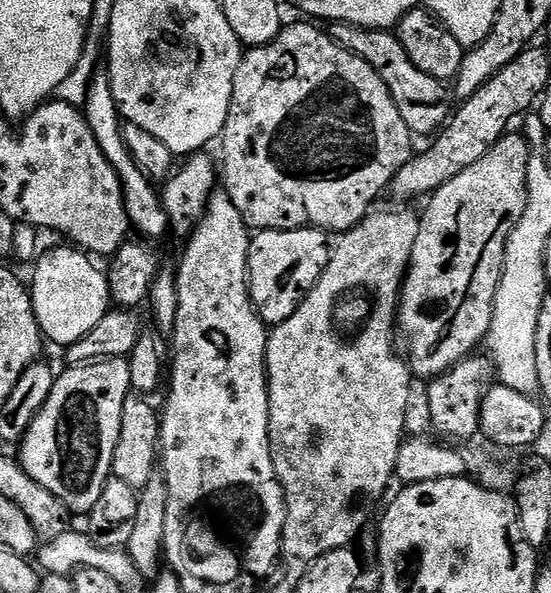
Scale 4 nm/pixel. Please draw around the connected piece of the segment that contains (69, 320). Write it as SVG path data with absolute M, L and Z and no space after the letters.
M75 246L52 248L35 261L36 269L30 279L32 305L38 318L40 335L45 341L53 340L56 344L67 346L86 338L104 315L110 311L108 277L95 268L93 257Z

